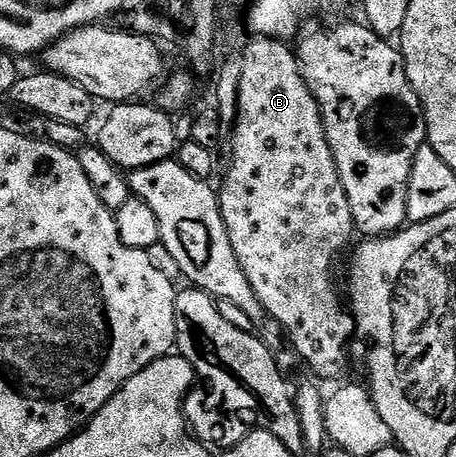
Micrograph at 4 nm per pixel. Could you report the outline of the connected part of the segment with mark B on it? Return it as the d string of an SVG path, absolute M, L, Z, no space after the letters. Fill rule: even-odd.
M254 36L252 40L253 42L250 45L246 44L244 46L245 58L243 59L242 83L239 84L237 122L231 130L233 154L229 157L229 170L225 173L225 182L219 185L221 214L231 239L231 245L235 247L239 267L243 267L243 275L247 275L259 303L263 303L266 314L272 320L280 323L282 330L287 334L288 342L290 339L298 355L314 369L312 372L318 378L337 377L349 365L349 340L352 342L355 337L352 312L343 304L342 294L341 297L337 294L337 285L333 282L333 264L336 263L337 256L345 248L347 248L346 250L350 248L349 240L352 239L353 233L355 234L351 203L347 203L347 191L343 191L343 183L339 179L337 164L333 158L331 147L327 143L325 124L321 118L321 108L317 105L313 92L307 87L307 83L303 79L296 52L286 42L278 41L276 37Z

